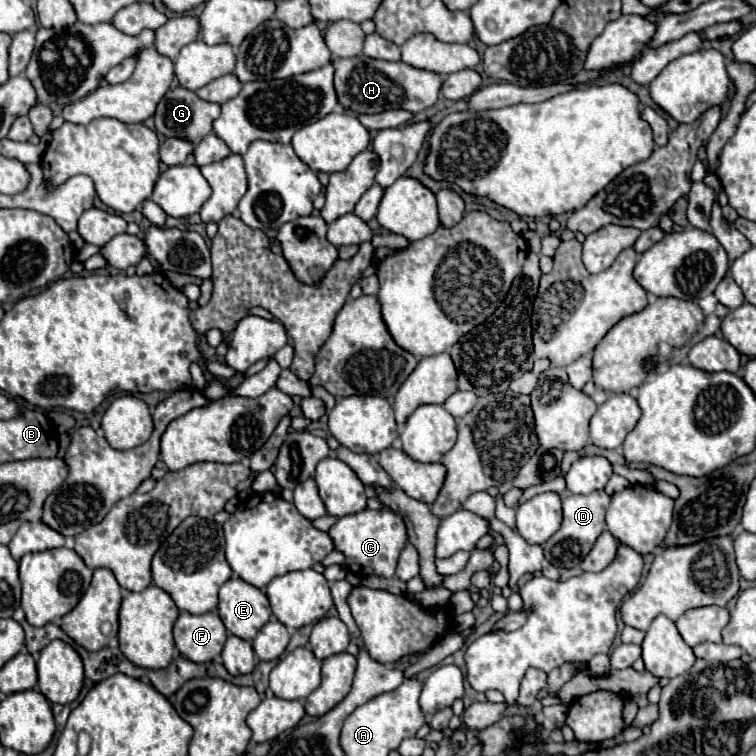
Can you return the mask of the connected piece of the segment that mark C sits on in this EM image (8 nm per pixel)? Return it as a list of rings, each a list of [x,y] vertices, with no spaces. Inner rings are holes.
[[[365,508],[357,514],[343,516],[331,526],[329,536],[333,538],[335,548],[345,554],[343,566],[349,572],[357,574],[359,578],[365,578],[371,574],[383,576],[383,578],[393,578],[399,554],[405,548],[405,544],[409,542],[407,528],[405,528],[401,514],[397,514],[393,510],[385,510],[385,508],[381,508],[381,510]]]

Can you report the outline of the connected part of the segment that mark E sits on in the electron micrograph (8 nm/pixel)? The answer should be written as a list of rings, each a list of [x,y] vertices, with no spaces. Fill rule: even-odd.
[[[231,576],[219,588],[217,612],[225,628],[243,640],[253,640],[261,626],[271,618],[271,606],[265,592],[239,576]]]

